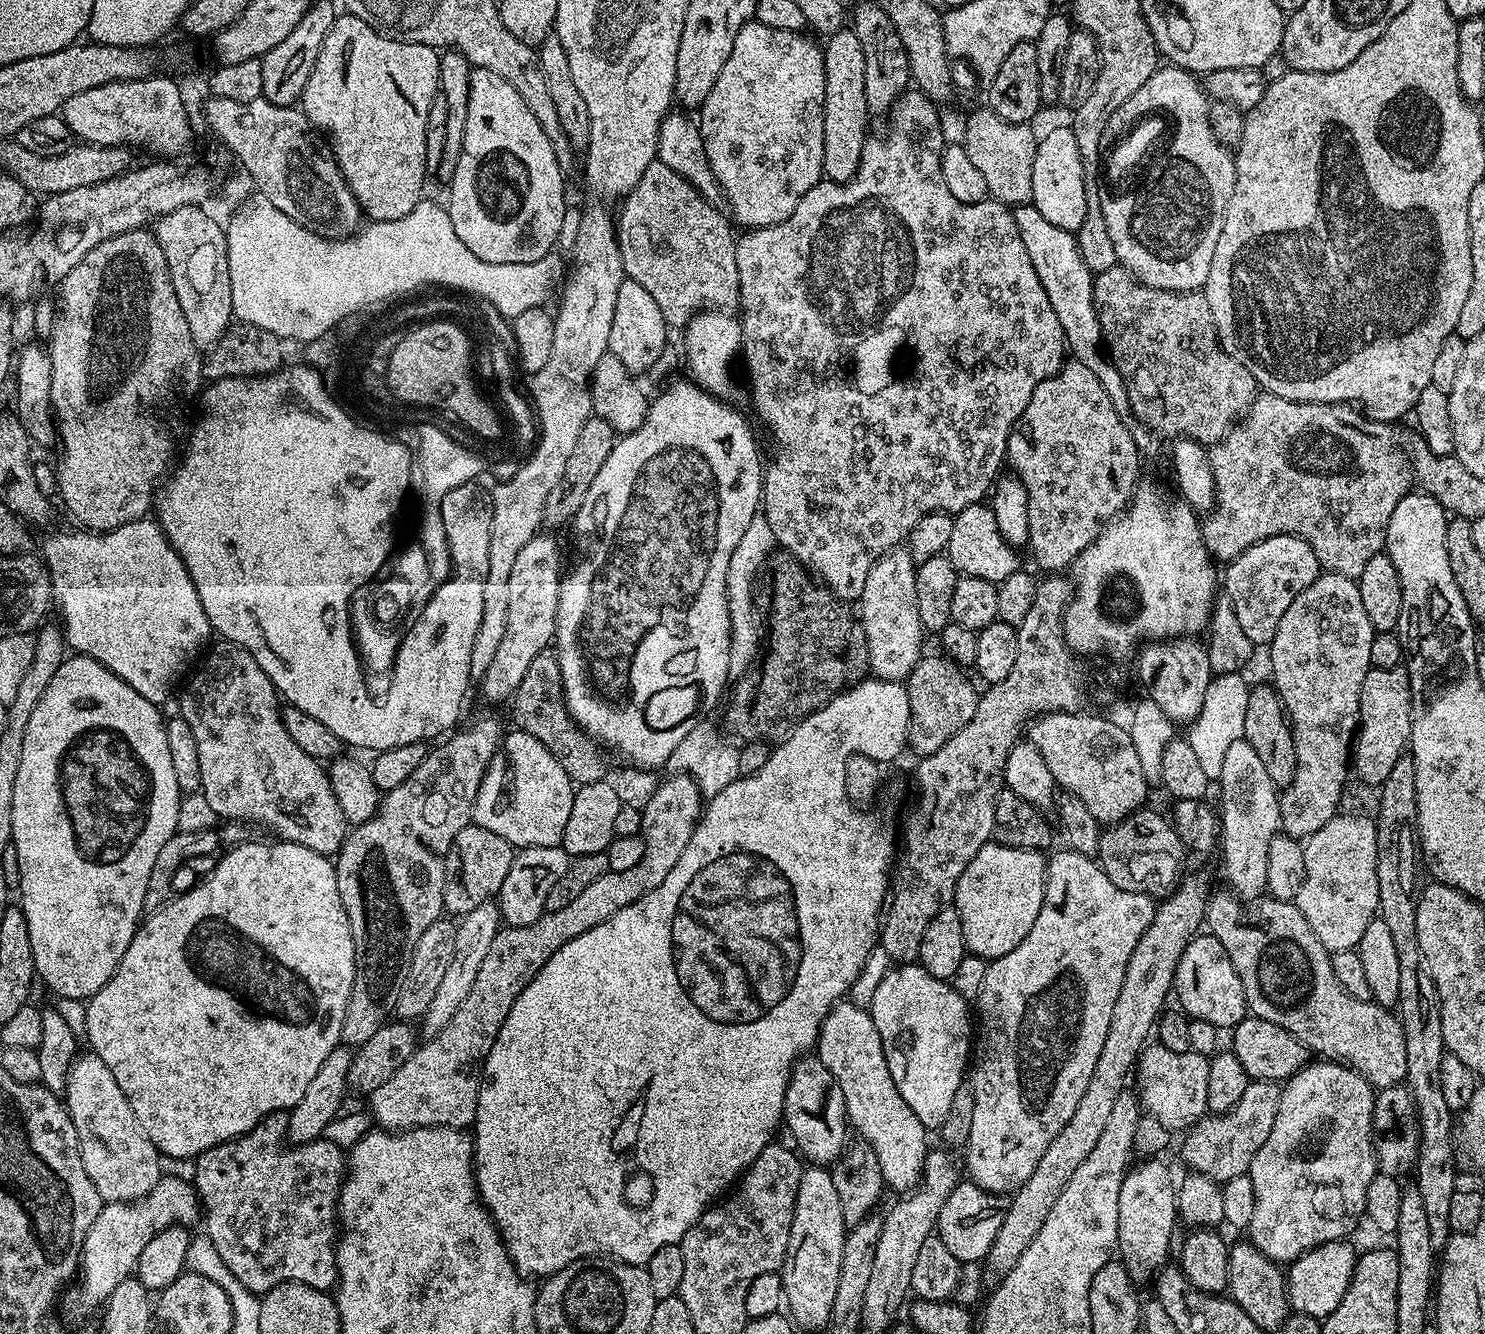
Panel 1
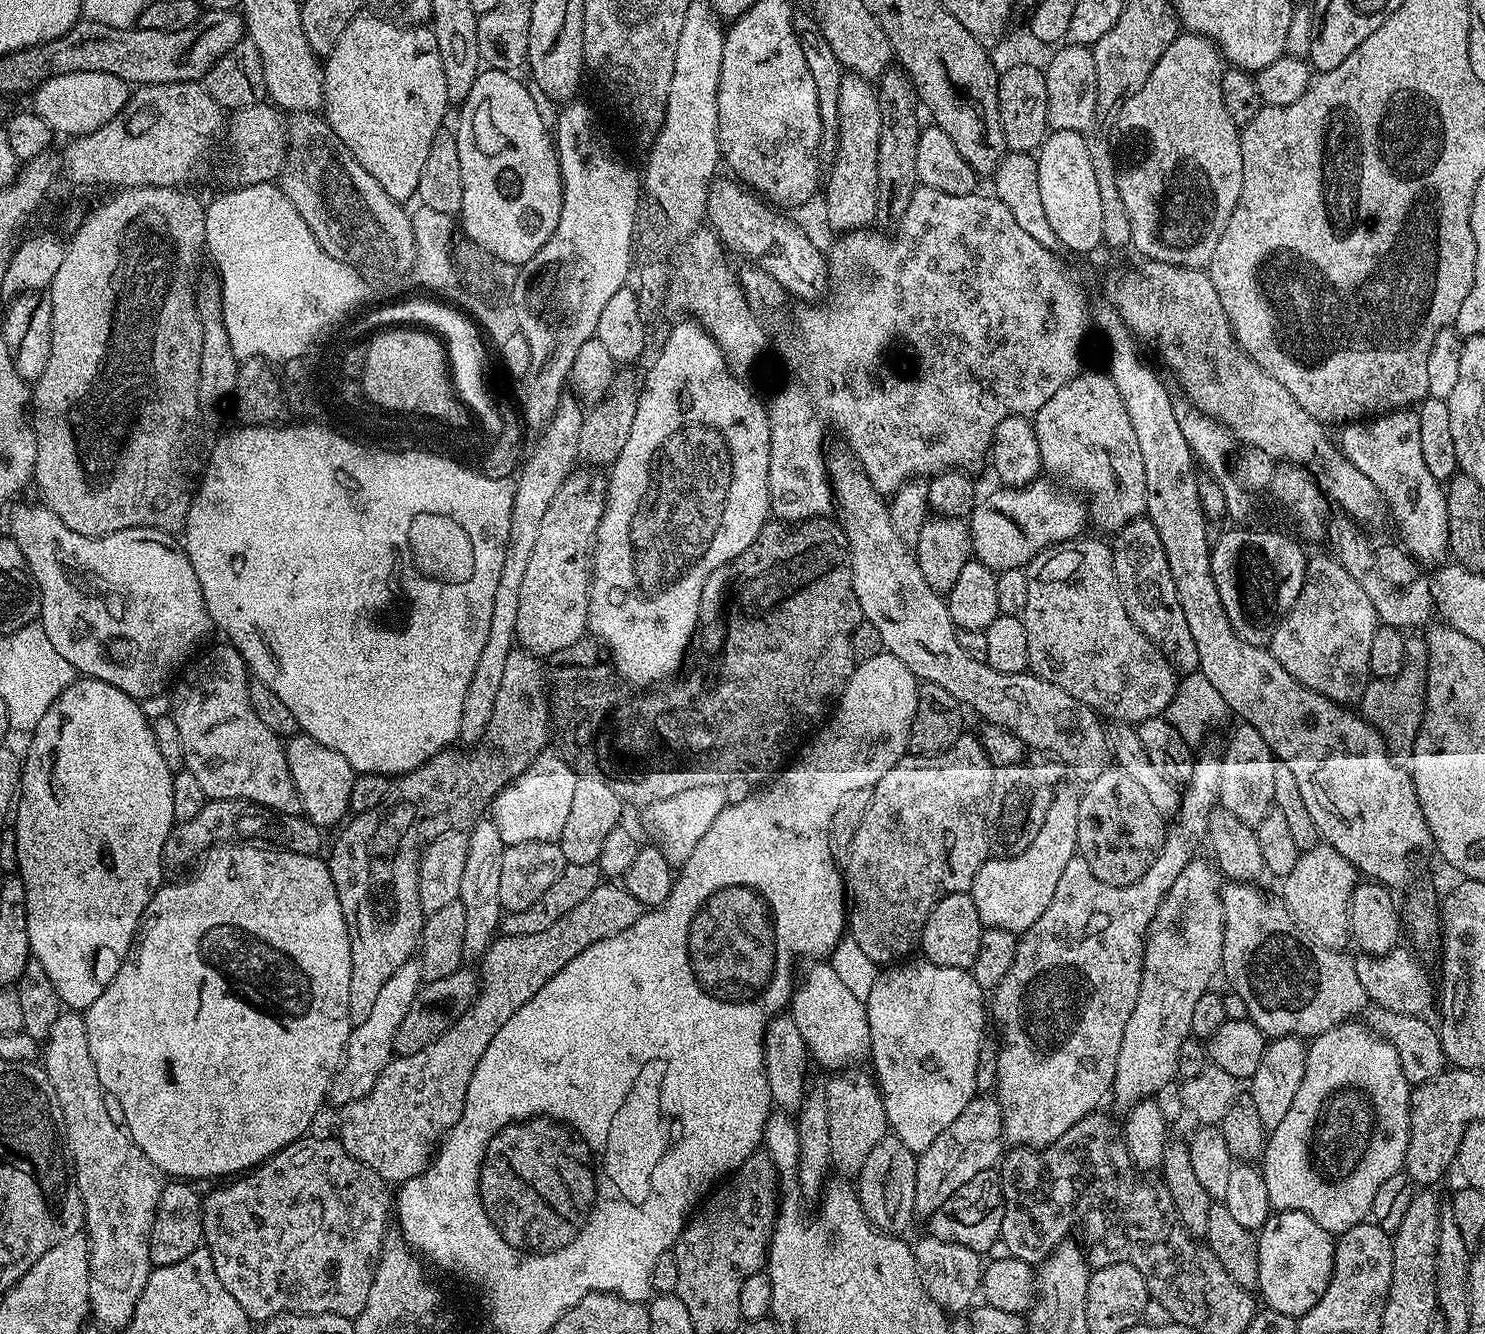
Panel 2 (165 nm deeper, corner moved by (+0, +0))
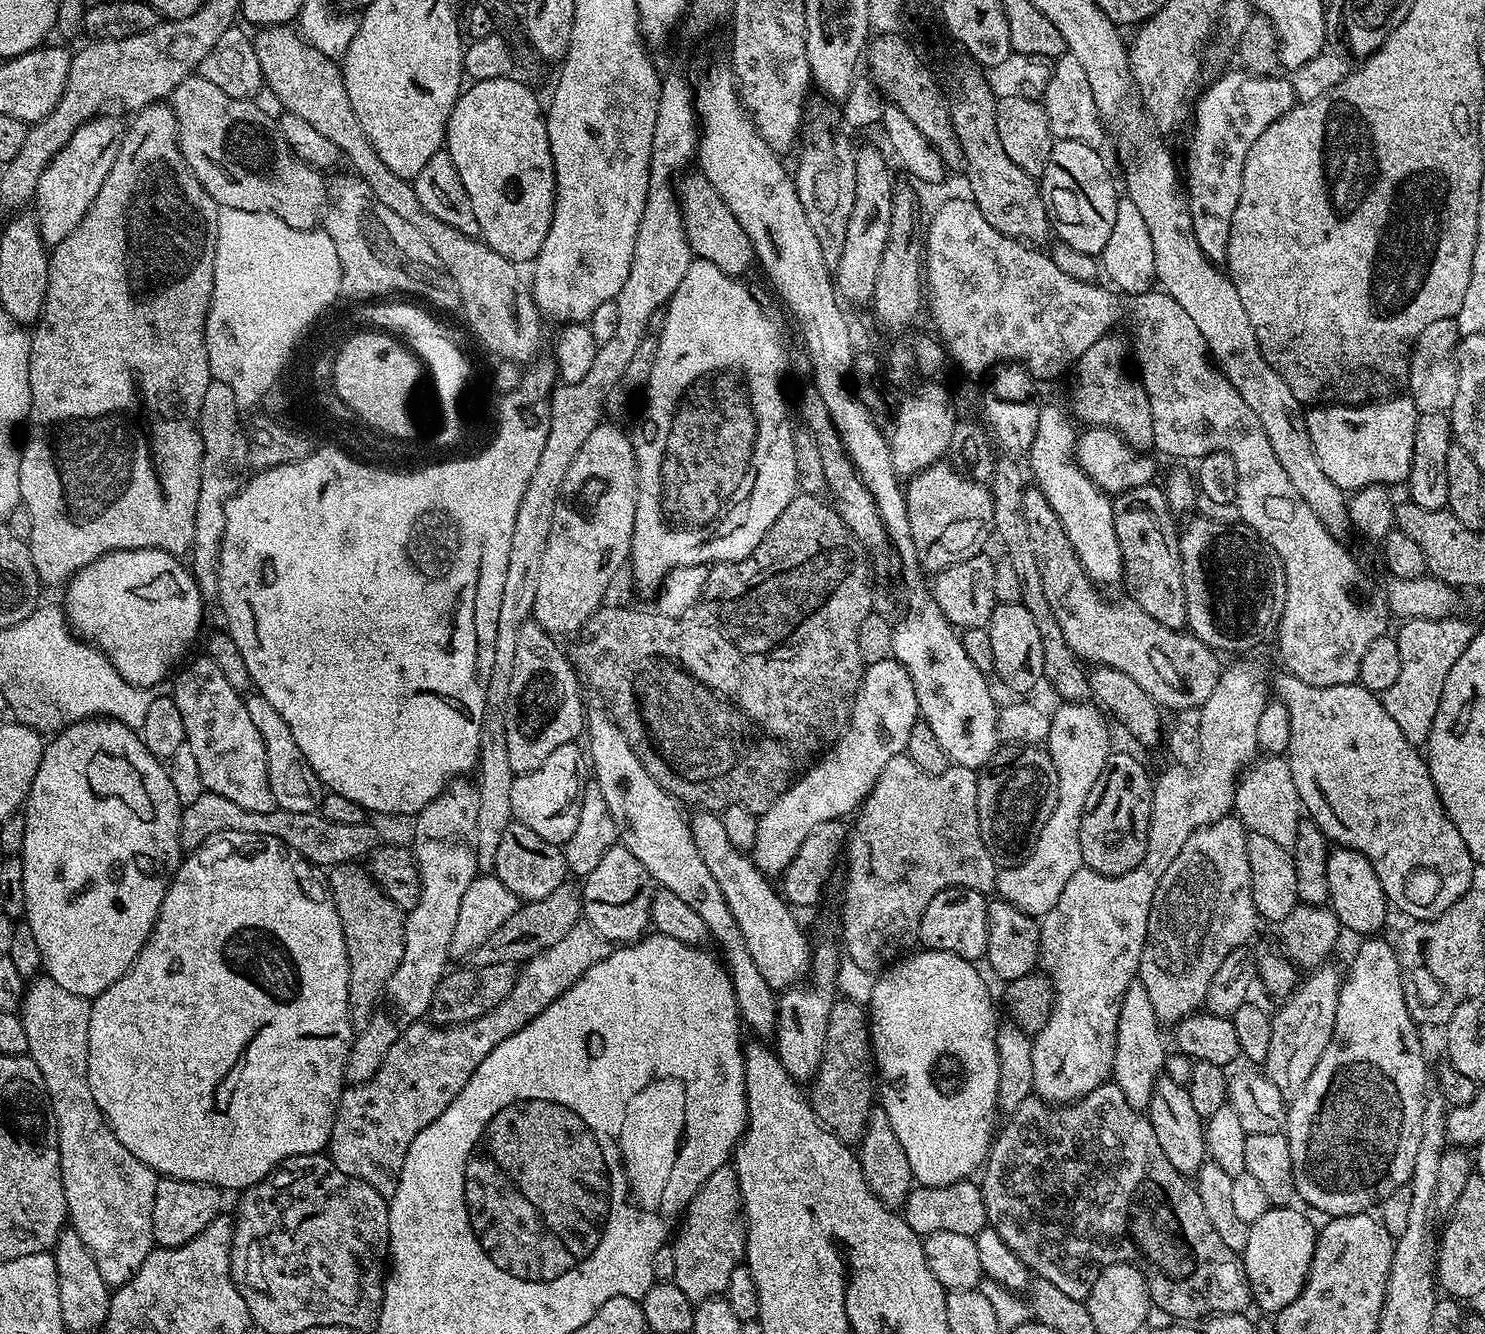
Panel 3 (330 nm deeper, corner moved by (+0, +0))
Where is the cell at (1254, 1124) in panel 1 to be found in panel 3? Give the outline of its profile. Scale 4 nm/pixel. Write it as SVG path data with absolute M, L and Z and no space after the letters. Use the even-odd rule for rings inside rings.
M1328 967L1309 971L1305 975L1308 977L1297 983L1295 992L1281 1003L1284 1005L1272 1016L1270 1054L1266 1054L1262 1068L1270 1082L1274 1082L1286 1098L1298 1095L1302 1086L1306 1086L1306 1078L1310 1078L1314 1066L1318 1066L1318 1058L1322 1058L1322 1050L1326 1050L1334 1034L1342 976Z

